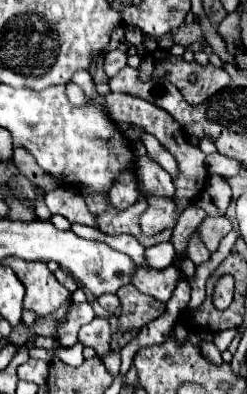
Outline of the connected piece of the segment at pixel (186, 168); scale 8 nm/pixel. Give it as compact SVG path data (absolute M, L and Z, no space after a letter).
M110 93L110 95L106 97L106 103L108 103L108 109L110 109L110 117L112 117L114 121L124 121L124 123L128 123L128 125L136 125L136 127L144 129L146 133L154 135L154 137L160 141L160 145L162 145L164 149L168 149L168 151L172 153L172 157L176 159L176 163L178 163L178 175L172 179L172 181L174 181L174 187L176 187L176 193L173 199L177 206L177 213L180 215L185 208L194 203L196 195L202 194L206 188L204 185L204 179L208 179L206 155L204 155L198 147L194 147L194 145L190 143L188 133L182 131L182 127L178 127L178 123L174 121L174 117L170 117L170 113L166 113L166 111L154 107L152 103L148 103L148 101L140 99L140 97L126 95L126 93Z

